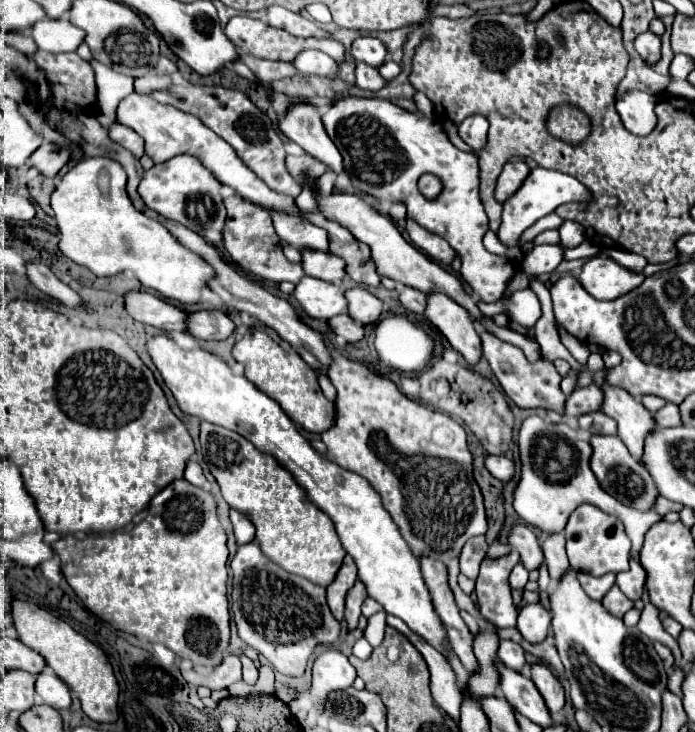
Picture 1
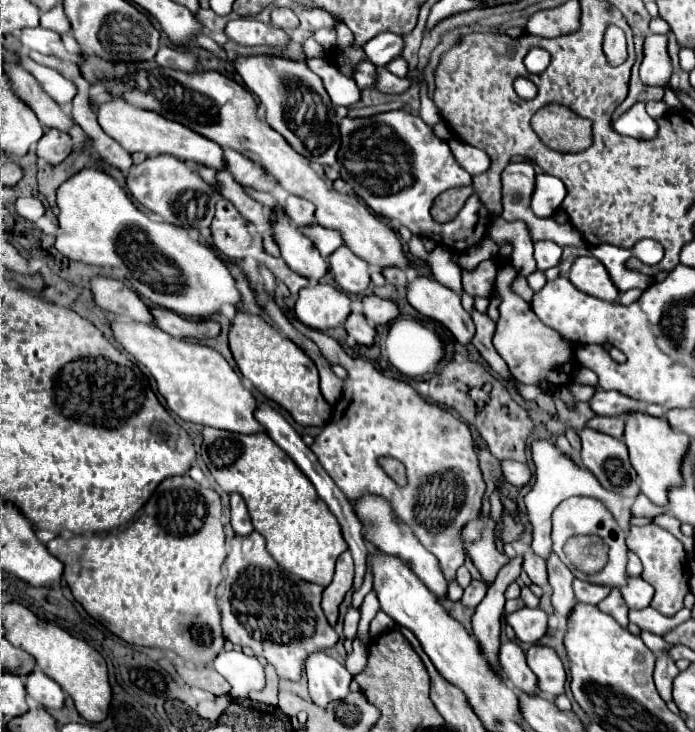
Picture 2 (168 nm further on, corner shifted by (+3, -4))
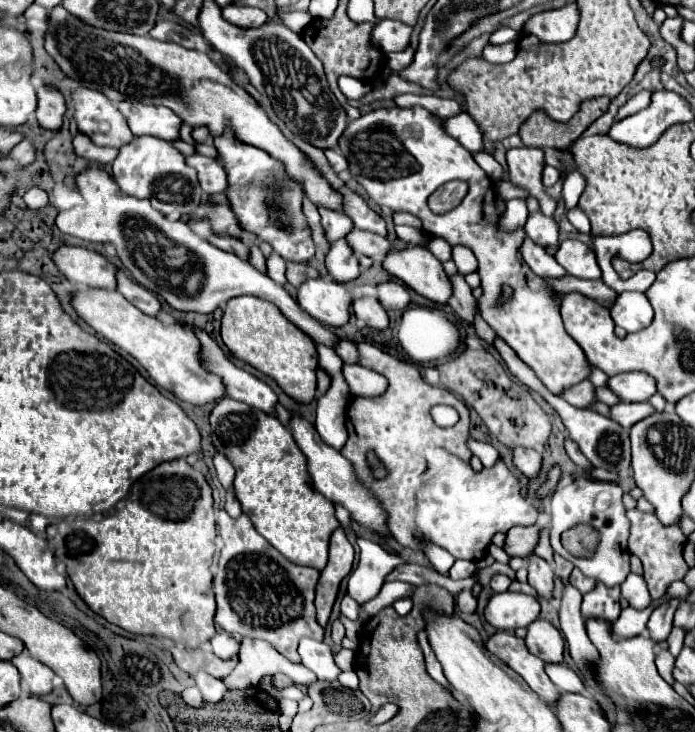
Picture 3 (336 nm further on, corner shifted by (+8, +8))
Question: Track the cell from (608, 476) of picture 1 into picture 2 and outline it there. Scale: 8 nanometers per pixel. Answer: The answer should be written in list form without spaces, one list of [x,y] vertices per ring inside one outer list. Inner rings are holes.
[[[583,428],[579,438],[583,442],[581,462],[595,474],[599,484],[611,492],[635,500],[641,488],[637,472],[633,472],[633,466],[629,464],[625,442],[589,428]]]

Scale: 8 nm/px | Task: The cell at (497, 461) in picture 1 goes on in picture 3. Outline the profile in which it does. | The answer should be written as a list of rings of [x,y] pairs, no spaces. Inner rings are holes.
[[[514,448],[514,464],[528,478],[536,478],[542,468],[542,454],[532,448]]]

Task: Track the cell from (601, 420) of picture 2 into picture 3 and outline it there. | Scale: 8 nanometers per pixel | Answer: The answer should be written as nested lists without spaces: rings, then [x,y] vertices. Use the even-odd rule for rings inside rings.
[[[620,402],[616,406],[612,406],[610,410],[610,418],[620,422],[622,428],[632,428],[636,422],[648,418],[650,414],[654,414],[656,410],[648,404],[648,402]]]

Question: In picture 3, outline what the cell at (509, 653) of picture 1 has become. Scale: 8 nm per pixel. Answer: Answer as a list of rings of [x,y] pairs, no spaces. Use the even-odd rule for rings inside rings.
[[[498,630],[488,638],[486,648],[498,656],[506,666],[510,666],[516,674],[520,674],[536,694],[548,704],[556,704],[560,698],[560,690],[552,684],[552,680],[544,672],[544,662],[530,654],[526,642],[518,638],[514,632]]]

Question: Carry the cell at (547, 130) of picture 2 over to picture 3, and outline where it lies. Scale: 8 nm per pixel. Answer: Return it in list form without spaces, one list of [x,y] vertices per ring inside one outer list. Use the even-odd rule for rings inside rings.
[[[598,96],[580,104],[580,110],[568,122],[556,122],[546,112],[534,112],[522,126],[518,136],[526,146],[568,150],[582,132],[608,110],[610,98]]]

